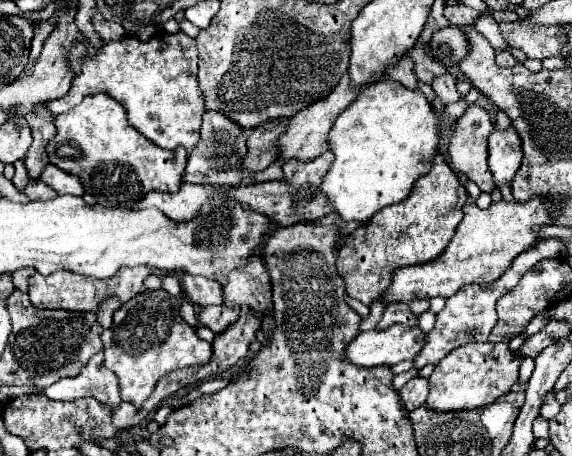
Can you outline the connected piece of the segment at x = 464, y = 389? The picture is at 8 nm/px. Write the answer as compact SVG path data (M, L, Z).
M507 342L463 344L449 352L429 376L431 392L427 396L427 406L435 410L467 410L487 406L511 390L519 378L519 364L521 356L513 352Z

